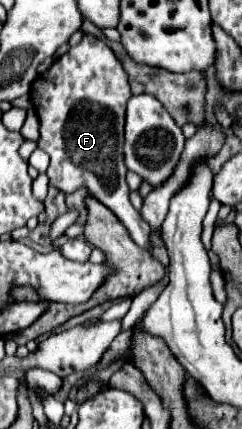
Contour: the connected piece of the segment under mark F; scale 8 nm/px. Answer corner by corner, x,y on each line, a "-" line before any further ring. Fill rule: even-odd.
85,34
83,40
69,48
31,88
31,100
39,116
39,148
51,156
47,176
51,186
73,192
85,186
101,204
105,204
127,228
131,240
145,250
151,250
149,224
129,202
123,164
123,124
125,104
131,98
131,88
121,60
99,38

